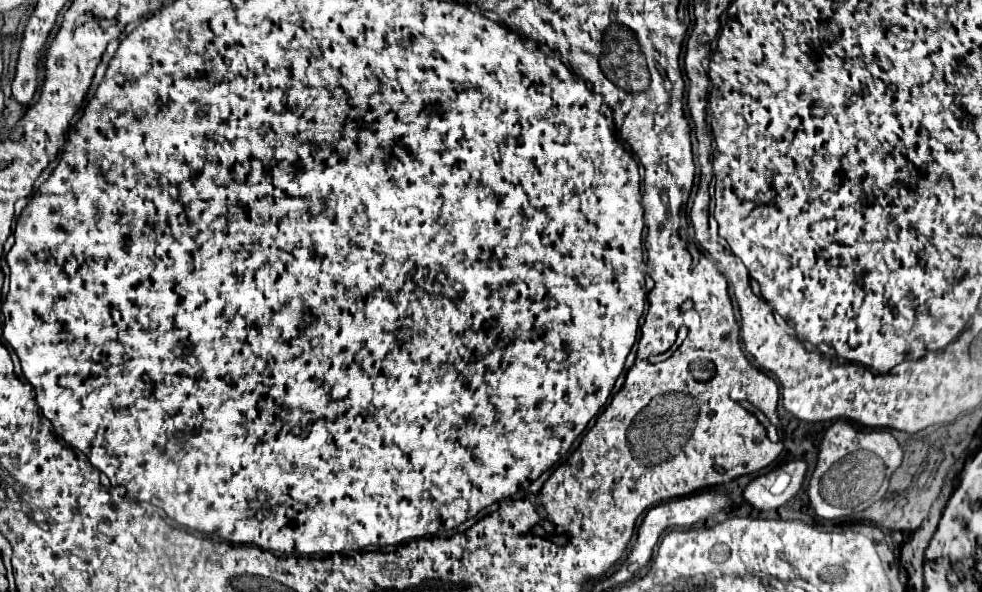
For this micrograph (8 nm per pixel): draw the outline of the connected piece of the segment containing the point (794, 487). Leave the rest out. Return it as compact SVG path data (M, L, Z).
M794 459L769 473L755 477L743 491L743 499L757 511L779 509L794 497L803 483L807 465L803 459Z

